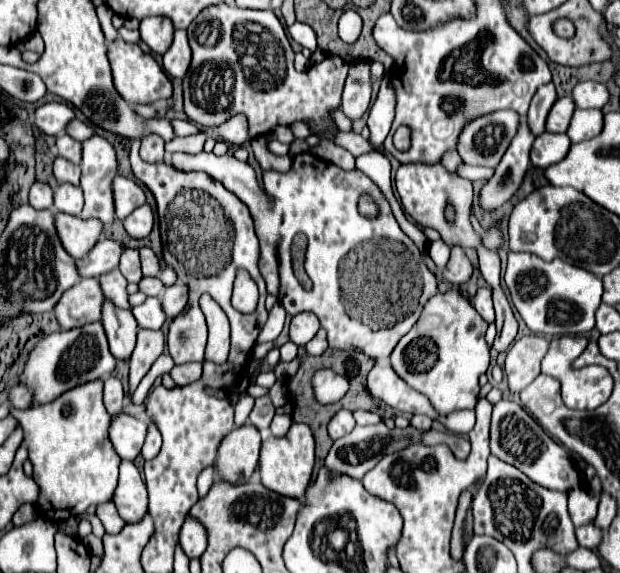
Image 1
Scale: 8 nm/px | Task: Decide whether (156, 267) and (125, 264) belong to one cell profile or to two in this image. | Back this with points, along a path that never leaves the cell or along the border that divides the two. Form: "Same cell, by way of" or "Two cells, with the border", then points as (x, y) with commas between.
Two cells, with the border (139, 250), (143, 277)

